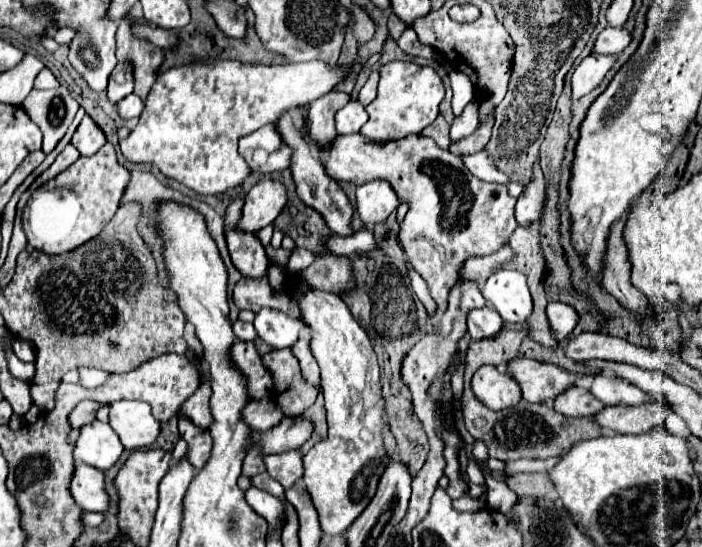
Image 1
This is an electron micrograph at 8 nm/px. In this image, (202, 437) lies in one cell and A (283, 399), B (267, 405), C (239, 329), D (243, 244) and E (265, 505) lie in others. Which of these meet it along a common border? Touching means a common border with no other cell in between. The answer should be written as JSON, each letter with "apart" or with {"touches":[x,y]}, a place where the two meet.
{"A":"apart","B":"apart","C":"apart","D":"apart","E":"apart"}

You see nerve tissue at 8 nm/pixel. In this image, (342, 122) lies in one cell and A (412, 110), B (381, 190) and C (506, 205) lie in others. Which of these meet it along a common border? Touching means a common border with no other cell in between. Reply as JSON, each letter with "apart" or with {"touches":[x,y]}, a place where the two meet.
{"A":{"touches":[366,120]},"B":"apart","C":{"touches":[348,134]}}

